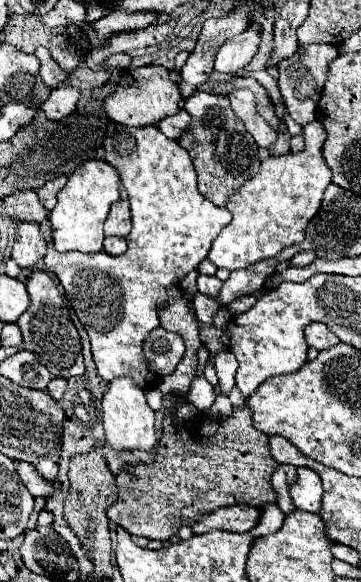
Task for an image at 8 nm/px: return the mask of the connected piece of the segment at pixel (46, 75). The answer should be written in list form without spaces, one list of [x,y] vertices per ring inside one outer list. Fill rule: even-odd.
[[[39,47],[39,49],[35,51],[35,55],[37,55],[37,59],[41,61],[41,79],[45,81],[47,87],[53,89],[53,87],[57,87],[61,81],[67,79],[67,73],[63,73],[61,67],[59,67],[57,63],[53,63],[53,57],[51,57],[51,53],[49,53],[47,47]]]

